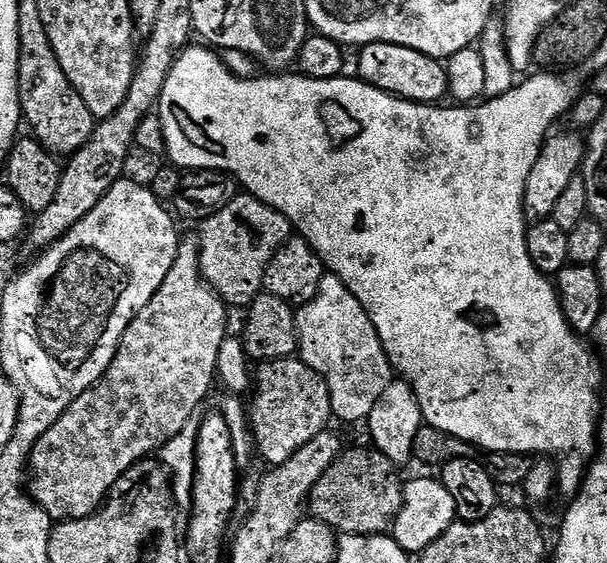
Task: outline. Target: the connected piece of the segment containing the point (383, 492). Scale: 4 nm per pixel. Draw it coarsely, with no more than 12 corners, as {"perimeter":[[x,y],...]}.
{"perimeter":[[347,449],[316,480],[309,517],[384,534],[402,506],[399,467]]}

